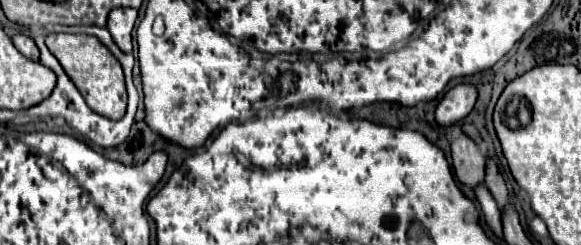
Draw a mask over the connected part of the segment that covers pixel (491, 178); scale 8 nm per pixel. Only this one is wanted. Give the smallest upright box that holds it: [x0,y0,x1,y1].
[484,157,508,209]

